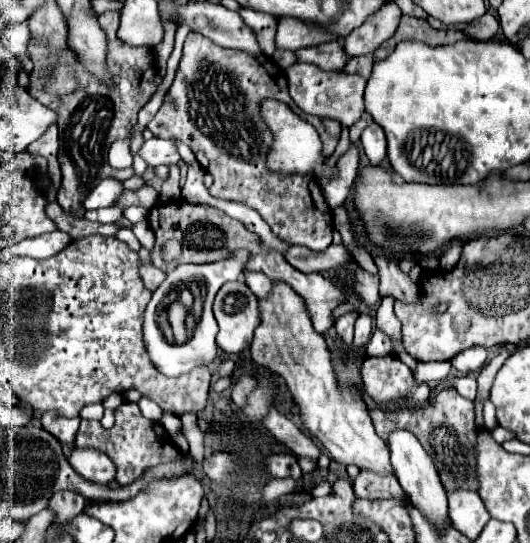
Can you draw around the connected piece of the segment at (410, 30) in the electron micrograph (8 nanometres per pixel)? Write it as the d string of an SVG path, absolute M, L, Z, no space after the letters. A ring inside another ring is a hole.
M401 16L401 22L399 22L395 34L391 36L391 40L375 52L375 62L383 60L387 54L391 54L395 44L405 42L405 40L417 40L417 42L423 42L429 46L443 46L443 44L453 44L457 40L469 40L469 36L459 30L449 30L449 32L433 30L425 20L419 20L413 16Z

